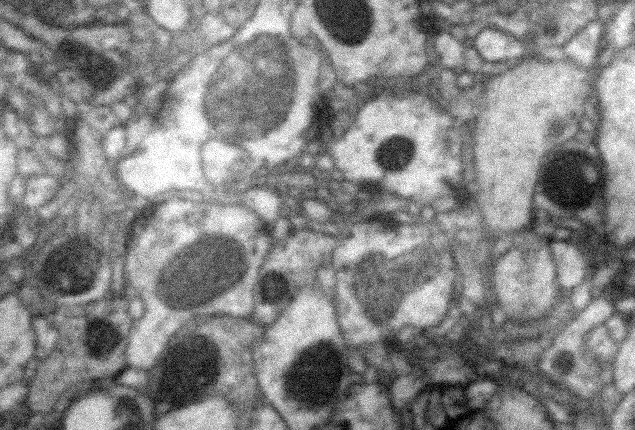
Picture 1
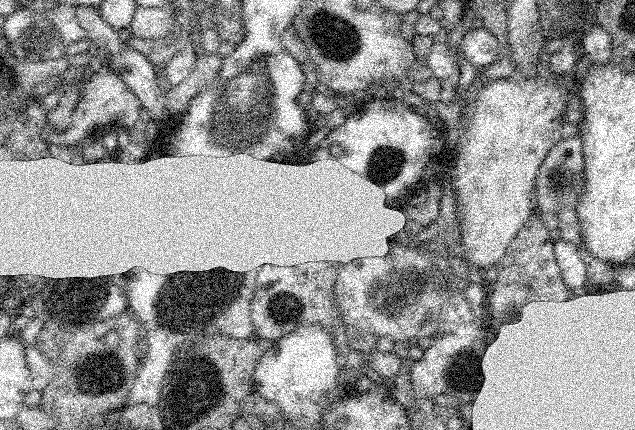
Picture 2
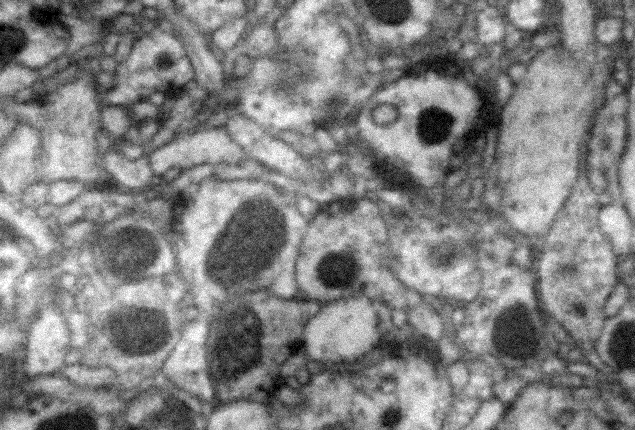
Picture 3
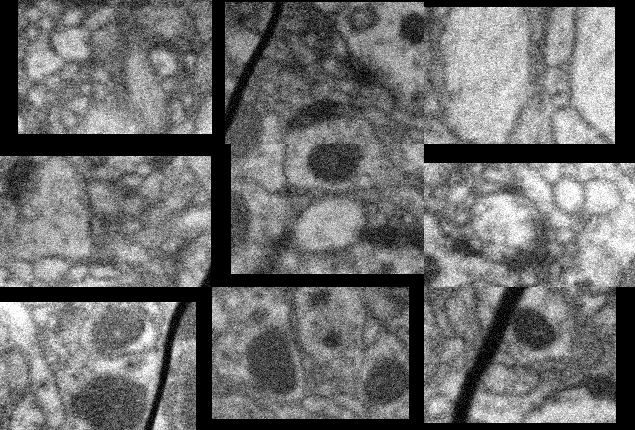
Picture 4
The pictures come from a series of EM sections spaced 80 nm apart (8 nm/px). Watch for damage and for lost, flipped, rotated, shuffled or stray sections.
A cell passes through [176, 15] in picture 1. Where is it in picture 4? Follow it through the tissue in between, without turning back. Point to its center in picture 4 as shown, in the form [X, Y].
[601, 197]

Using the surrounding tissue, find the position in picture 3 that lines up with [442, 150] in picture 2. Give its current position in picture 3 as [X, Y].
[490, 113]

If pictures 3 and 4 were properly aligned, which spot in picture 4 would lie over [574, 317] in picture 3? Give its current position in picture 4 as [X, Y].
[328, 347]

